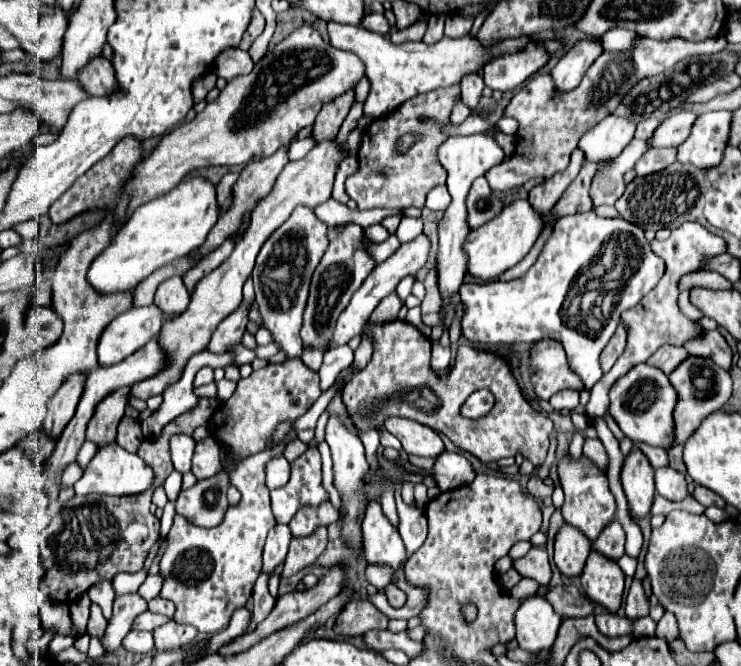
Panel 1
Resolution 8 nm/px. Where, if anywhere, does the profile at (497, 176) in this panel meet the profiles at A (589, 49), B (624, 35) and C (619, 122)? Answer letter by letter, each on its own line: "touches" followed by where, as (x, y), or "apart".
A: touches (580, 80)
B: touches (623, 51)
C: touches (593, 127)

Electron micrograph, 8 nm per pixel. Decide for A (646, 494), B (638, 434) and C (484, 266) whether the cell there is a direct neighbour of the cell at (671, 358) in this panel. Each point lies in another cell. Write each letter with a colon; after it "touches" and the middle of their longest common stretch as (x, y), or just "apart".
A: apart
B: touches (657, 368)
C: apart

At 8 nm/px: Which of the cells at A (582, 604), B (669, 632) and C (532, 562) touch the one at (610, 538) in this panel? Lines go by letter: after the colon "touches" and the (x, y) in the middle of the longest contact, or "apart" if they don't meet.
A: apart
B: apart
C: apart

